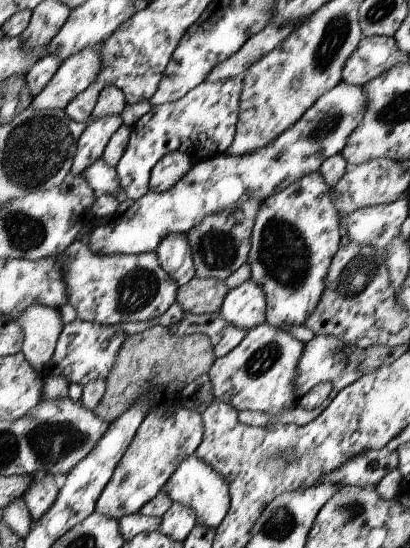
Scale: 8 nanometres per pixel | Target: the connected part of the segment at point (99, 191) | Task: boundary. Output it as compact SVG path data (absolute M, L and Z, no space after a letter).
M103 158L96 160L92 166L88 166L88 170L84 170L81 176L84 176L84 180L90 184L90 188L95 190L97 199L104 194L112 194L117 199L124 199L116 169L109 167Z

